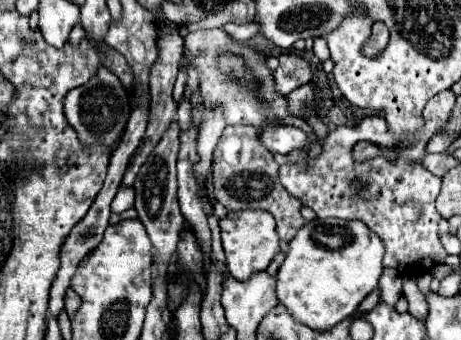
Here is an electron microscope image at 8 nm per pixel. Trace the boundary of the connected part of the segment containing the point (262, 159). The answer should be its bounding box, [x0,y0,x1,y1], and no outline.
[212,126,306,242]

